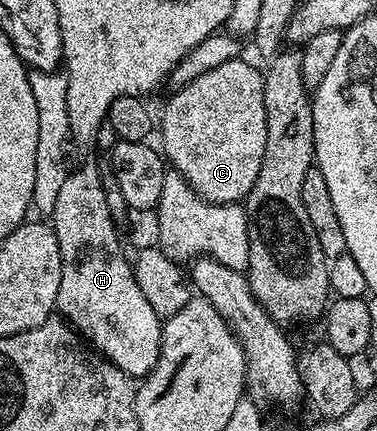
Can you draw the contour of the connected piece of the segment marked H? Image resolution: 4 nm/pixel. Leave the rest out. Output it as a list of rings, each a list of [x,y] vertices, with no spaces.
[[[97,160],[84,162],[76,171],[71,170],[69,175],[63,179],[60,189],[58,189],[57,204],[54,205],[50,216],[50,225],[58,237],[59,251],[63,257],[64,265],[62,271],[62,281],[59,282],[58,297],[56,298],[57,310],[61,316],[75,329],[77,332],[104,358],[111,360],[112,363],[118,365],[123,372],[131,375],[133,378],[141,378],[152,371],[153,366],[157,363],[158,353],[160,352],[161,326],[162,321],[154,313],[154,309],[150,307],[150,303],[146,301],[146,297],[142,297],[142,291],[138,287],[136,275],[132,271],[131,262],[126,259],[120,241],[118,239],[118,229],[113,224],[110,210],[108,209],[102,182],[99,175],[99,162]]]

